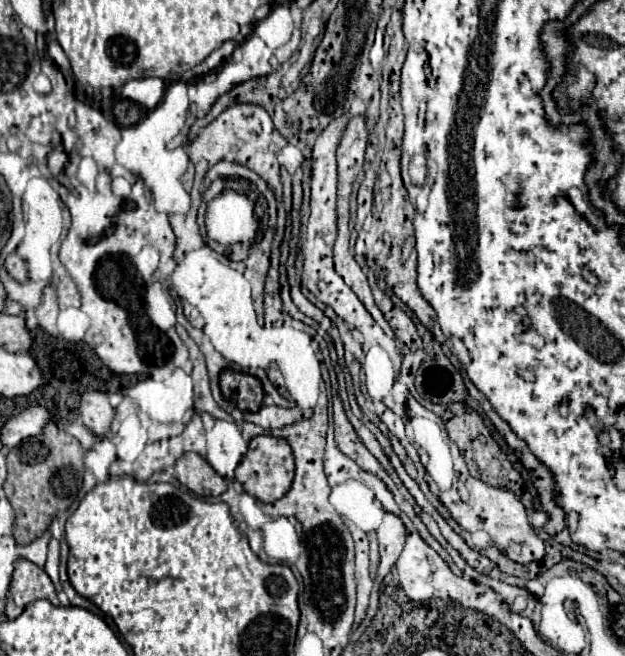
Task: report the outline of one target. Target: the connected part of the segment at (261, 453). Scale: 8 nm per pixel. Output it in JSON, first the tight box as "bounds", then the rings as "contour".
{"bounds":[235,436,293,502],"contour":[[[257,436],[249,442],[249,452],[235,468],[235,480],[243,486],[243,490],[255,496],[261,502],[275,502],[287,494],[293,482],[293,452],[291,446],[283,438],[275,436]]]}

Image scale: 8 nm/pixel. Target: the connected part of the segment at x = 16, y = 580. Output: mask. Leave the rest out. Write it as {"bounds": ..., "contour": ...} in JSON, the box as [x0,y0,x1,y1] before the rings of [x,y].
{"bounds":[5,558,59,620],"contour":[[[23,558],[15,560],[11,590],[9,590],[7,608],[5,608],[7,618],[9,620],[17,618],[29,602],[39,600],[39,598],[45,598],[53,604],[59,604],[55,586],[53,586],[51,578],[47,576],[47,572],[39,566],[35,566],[33,562],[23,560]]]}

